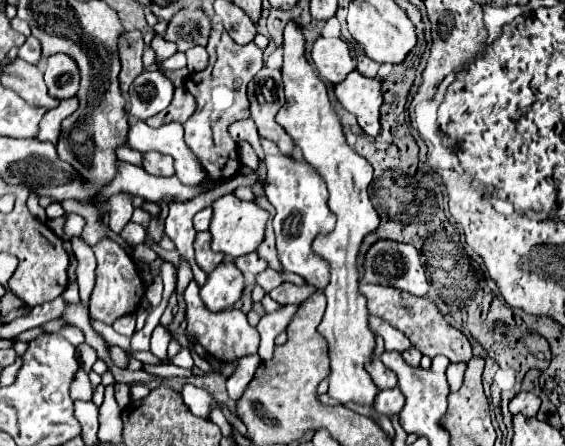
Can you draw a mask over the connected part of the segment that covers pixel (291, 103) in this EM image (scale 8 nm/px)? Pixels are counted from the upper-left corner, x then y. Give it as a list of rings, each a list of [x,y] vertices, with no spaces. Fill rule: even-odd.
[[[295,24],[285,26],[285,62],[283,62],[283,84],[285,84],[285,106],[277,114],[277,122],[287,130],[293,142],[301,148],[303,158],[319,170],[327,188],[329,188],[329,210],[335,214],[337,224],[329,234],[319,234],[313,242],[313,252],[321,258],[327,258],[331,280],[325,288],[327,310],[323,322],[319,324],[319,334],[327,342],[329,356],[329,396],[341,404],[361,404],[373,406],[379,394],[373,378],[365,370],[365,364],[373,360],[375,334],[367,326],[367,308],[365,298],[359,294],[359,272],[357,272],[357,252],[365,234],[379,226],[379,216],[369,200],[367,186],[373,178],[371,164],[355,154],[347,144],[337,112],[333,110],[327,88],[323,80],[313,72],[305,60],[305,40]]]

